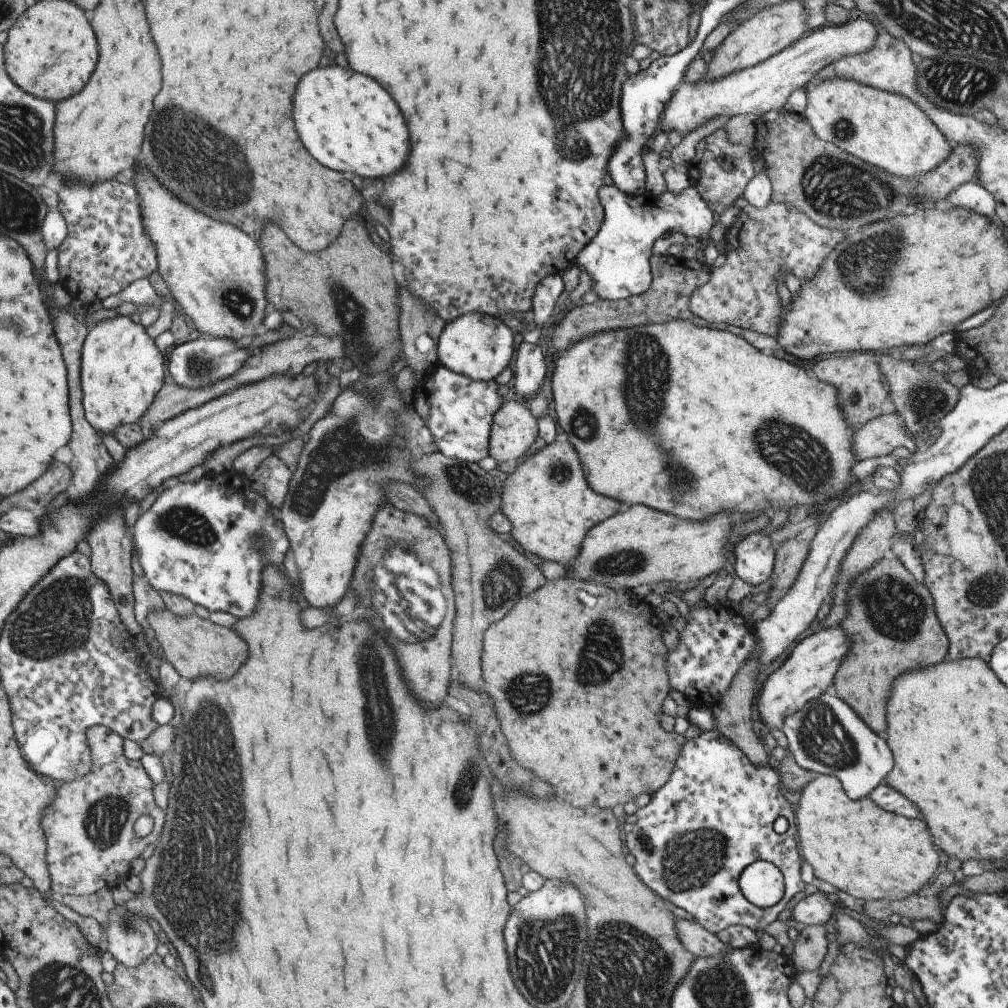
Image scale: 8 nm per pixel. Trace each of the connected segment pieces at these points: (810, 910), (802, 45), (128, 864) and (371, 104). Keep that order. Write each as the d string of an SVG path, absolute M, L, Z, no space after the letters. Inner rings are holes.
M812 893L801 899L792 908L791 919L809 925L821 925L829 920L832 911L832 902L827 898L827 894Z
M851 16L851 19L840 25L823 24L818 29L809 31L793 44L755 66L728 74L710 83L703 80L693 84L685 83L667 101L658 122L657 132L666 133L666 129L672 128L682 136L715 114L735 116L749 113L761 118L769 110L779 112L787 96L793 90L804 89L807 84L812 83L813 78L824 66L829 66L843 57L867 52L876 41L879 28L869 20L862 20L860 16Z
M97 725L88 730L88 744L90 748L90 755L92 758L91 770L86 775L81 775L79 778L62 782L61 786L56 792L56 797L53 802L47 806L42 816L42 827L48 835L48 865L50 870L50 876L52 878L52 892L55 894L55 898L62 899L64 896L89 896L99 892L101 888L116 887L119 884L125 884L129 880L129 876L133 872L133 861L137 860L143 850L149 846L149 844L156 844L160 839L160 836L164 832L164 824L166 821L166 810L157 801L155 795L155 782L149 776L148 771L145 770L143 763L137 757L128 757L125 753L125 740L121 735L118 735L113 729L110 729L105 725ZM149 815L154 820L153 830L144 838L137 838L135 834L135 822L141 818L141 816Z
M317 68L297 88L297 128L309 152L339 172L385 178L407 164L411 134L391 94L373 78L351 68Z

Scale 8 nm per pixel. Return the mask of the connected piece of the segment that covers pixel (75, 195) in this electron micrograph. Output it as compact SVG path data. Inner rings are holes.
M119 180L86 183L60 181L57 208L68 222L68 235L59 248L59 286L67 297L75 297L88 306L111 294L123 292L139 278L149 278L158 270L158 250L146 235L141 197L133 181L123 184Z

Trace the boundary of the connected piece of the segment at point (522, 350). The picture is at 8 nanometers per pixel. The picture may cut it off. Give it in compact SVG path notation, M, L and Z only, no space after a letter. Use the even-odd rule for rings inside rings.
M521 341L515 350L515 360L513 360L513 386L516 393L522 398L540 396L539 392L545 365L541 349L536 343Z

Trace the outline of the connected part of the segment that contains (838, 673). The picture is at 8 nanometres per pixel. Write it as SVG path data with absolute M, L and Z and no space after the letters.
M887 549L867 570L855 575L846 586L846 616L838 627L852 643L841 659L832 678L833 692L849 705L855 714L874 732L883 734L885 728L885 703L890 682L902 672L937 664L945 660L948 652L948 638L936 617L933 599L924 583L916 582L913 575L901 561Z

